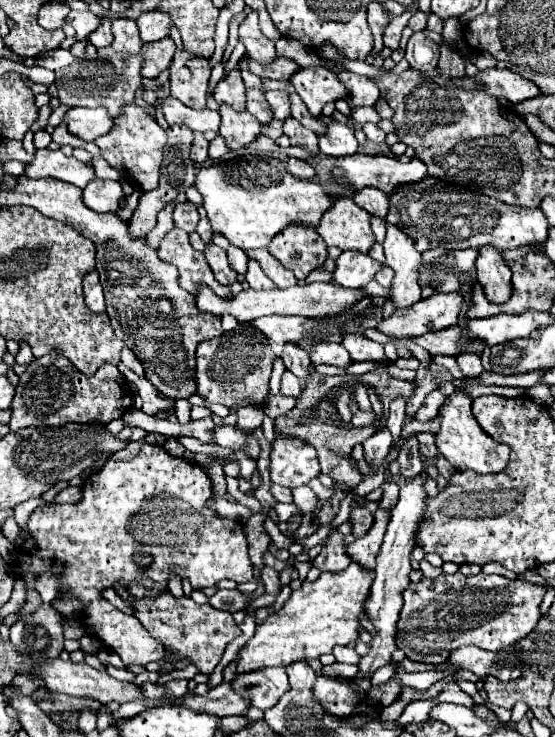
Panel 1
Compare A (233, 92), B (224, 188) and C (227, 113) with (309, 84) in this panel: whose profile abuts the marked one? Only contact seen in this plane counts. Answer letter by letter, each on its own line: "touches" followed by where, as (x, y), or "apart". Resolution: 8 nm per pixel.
A: apart
B: apart
C: apart

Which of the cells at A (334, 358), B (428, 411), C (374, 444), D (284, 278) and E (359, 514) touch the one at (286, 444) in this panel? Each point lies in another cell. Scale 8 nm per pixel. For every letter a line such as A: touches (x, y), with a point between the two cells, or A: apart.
A: apart
B: apart
C: apart
D: apart
E: apart

